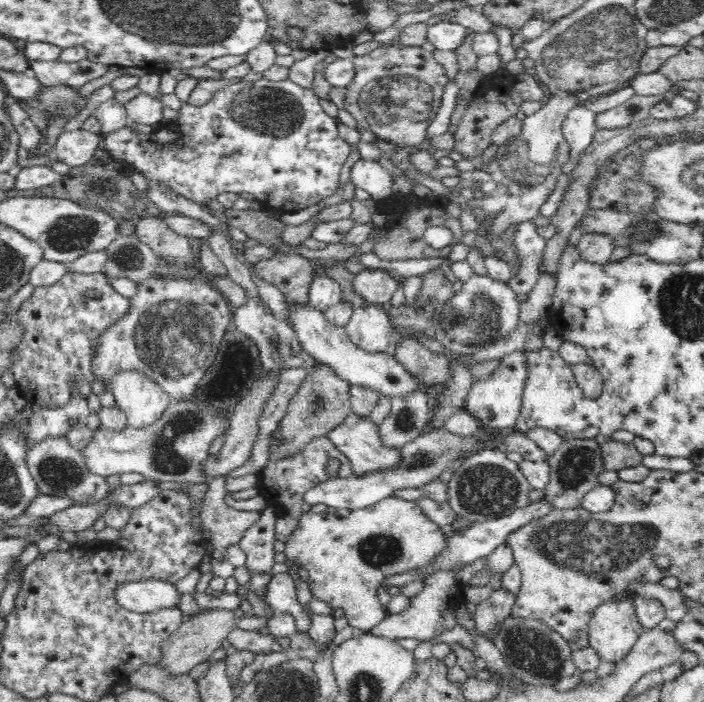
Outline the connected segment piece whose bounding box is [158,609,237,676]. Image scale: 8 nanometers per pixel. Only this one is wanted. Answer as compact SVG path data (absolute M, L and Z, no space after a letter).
M227 609L204 610L190 620L184 620L181 628L178 628L178 631L170 636L170 639L162 647L162 660L158 665L162 665L168 673L174 676L186 675L194 666L208 660L210 655L222 646L224 640L227 640L236 628L234 611Z

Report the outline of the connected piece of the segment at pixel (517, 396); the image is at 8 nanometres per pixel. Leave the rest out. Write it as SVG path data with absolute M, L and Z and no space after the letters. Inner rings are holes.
M512 352L502 358L500 366L496 368L486 380L475 381L465 400L464 410L468 411L481 425L481 429L501 429L505 432L514 431L515 424L521 413L523 390L526 384L528 367L525 353Z

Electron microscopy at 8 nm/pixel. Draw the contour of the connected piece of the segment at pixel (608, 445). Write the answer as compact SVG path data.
M606 438L600 440L600 447L602 447L605 470L619 471L642 464L643 456L633 442L624 443Z

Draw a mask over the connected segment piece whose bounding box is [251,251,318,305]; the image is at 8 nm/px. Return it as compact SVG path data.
M276 254L251 266L251 273L274 284L288 302L311 305L309 289L311 282L318 274L314 261L301 254Z

